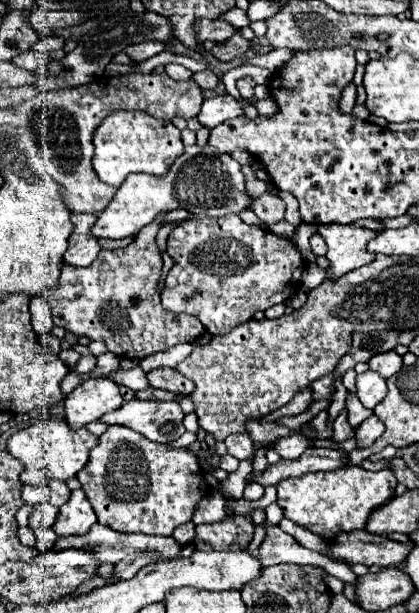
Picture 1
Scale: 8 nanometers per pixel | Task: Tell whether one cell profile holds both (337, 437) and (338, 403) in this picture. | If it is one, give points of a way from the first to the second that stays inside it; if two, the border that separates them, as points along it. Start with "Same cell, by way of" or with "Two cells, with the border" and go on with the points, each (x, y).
Two cells, with the border (333, 427), (336, 418), (338, 418), (340, 412), (342, 412), (342, 410), (346, 407)

